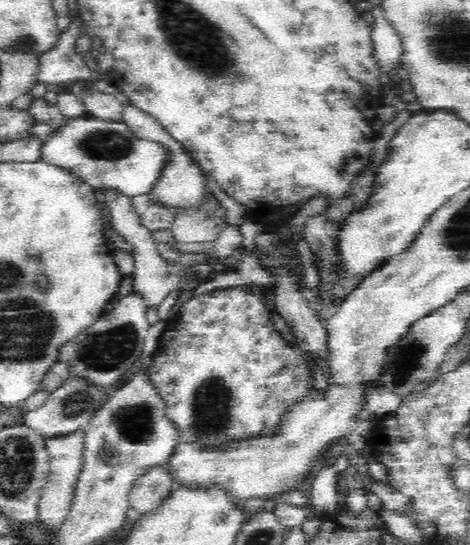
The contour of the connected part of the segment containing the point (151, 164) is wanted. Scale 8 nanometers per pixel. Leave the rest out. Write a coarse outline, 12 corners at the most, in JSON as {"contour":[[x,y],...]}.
{"contour":[[124,122],[52,130],[41,161],[95,190],[151,193],[171,157]]}

